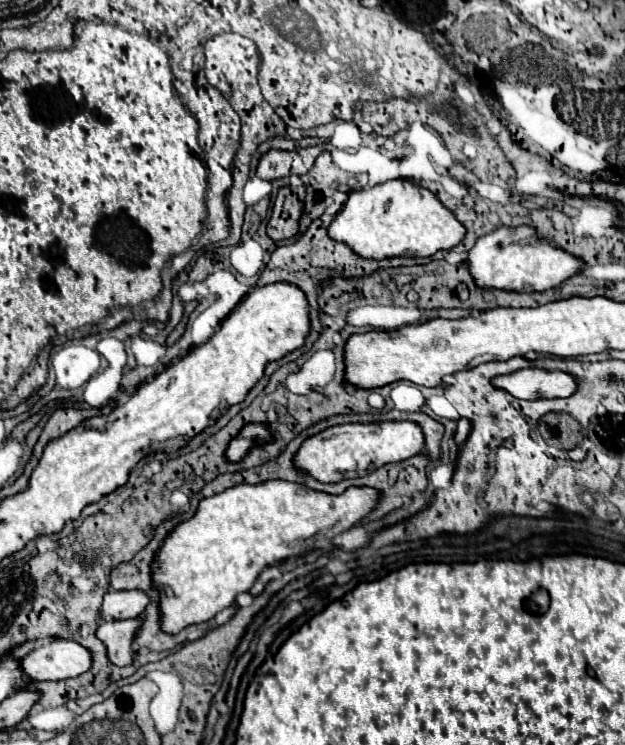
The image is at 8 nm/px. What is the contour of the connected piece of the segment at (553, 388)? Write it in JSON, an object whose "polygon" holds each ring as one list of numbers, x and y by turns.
{"polygon":[[526,368,492,380,496,388,510,392,522,400,536,398,566,398,576,390,574,378,566,372,546,372,540,368]]}

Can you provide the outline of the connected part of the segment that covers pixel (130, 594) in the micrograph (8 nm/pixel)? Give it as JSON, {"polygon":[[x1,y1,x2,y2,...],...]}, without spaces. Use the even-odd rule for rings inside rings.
{"polygon":[[112,590,104,596,102,616,114,620,126,620,140,616,150,604,150,596,142,590]]}

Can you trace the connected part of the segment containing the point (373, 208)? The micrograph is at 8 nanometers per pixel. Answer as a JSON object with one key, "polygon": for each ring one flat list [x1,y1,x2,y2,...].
{"polygon":[[388,180,368,190,358,190,348,196,342,210,336,214,328,228,328,236,346,244,362,258,426,258,438,250,454,248,466,230,450,210,426,188,410,180]]}

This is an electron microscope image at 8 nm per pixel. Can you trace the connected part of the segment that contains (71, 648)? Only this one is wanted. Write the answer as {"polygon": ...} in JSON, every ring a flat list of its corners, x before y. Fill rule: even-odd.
{"polygon":[[54,640,22,658,22,670,30,680,66,680,80,676,92,666,92,654,76,640]]}

